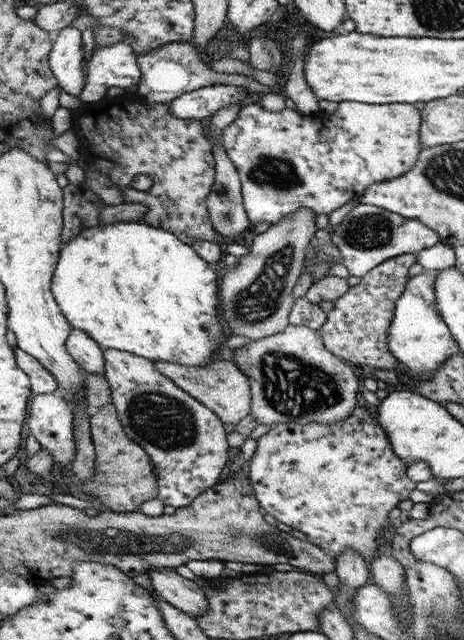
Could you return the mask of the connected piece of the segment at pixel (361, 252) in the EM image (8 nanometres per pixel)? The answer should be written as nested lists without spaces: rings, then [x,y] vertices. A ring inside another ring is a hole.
[[[358,204],[339,223],[331,233],[331,240],[342,253],[342,264],[348,269],[349,276],[364,277],[384,261],[406,253],[418,253],[422,249],[428,249],[440,243],[442,238],[431,226],[424,225],[416,219],[404,217],[403,214],[392,213],[390,210],[382,209],[380,206]]]

